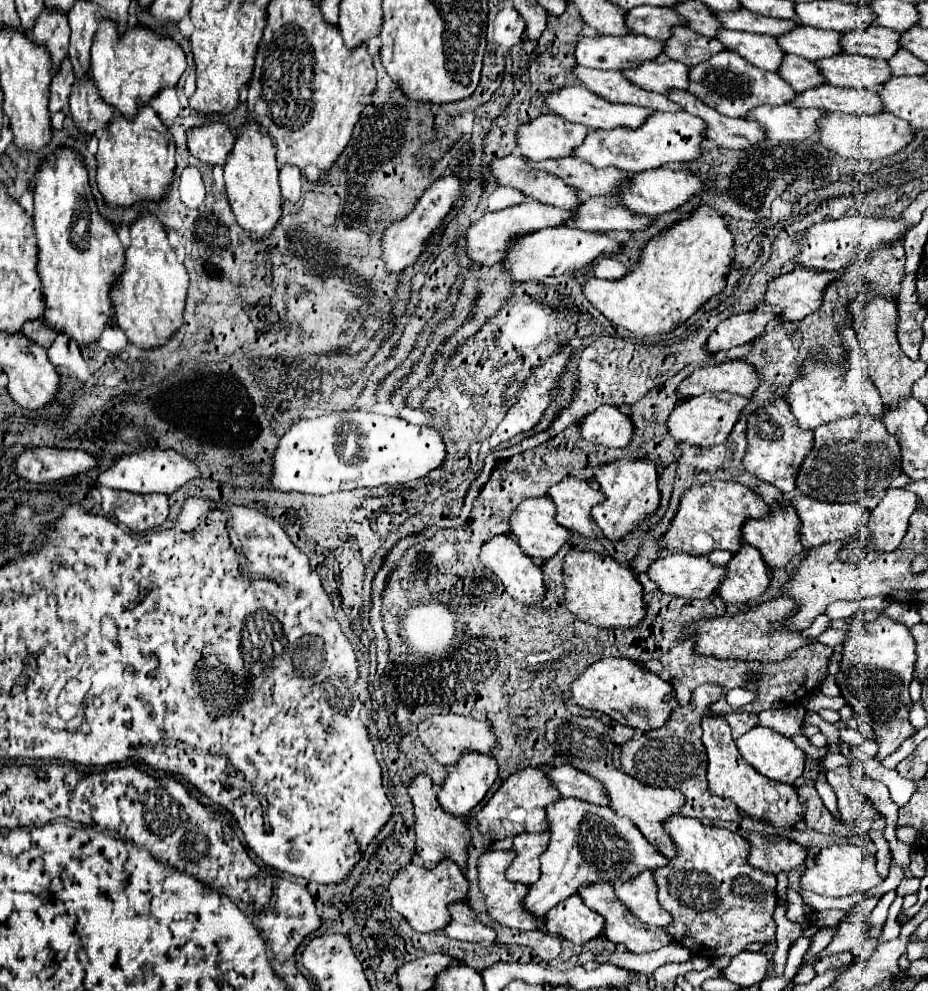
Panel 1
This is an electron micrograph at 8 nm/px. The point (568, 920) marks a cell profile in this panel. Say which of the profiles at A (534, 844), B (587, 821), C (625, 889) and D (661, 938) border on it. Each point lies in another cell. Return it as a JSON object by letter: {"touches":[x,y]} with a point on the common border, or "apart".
{"A":"apart","B":{"touches":[558,903]},"C":"apart","D":{"touches":[592,909]}}

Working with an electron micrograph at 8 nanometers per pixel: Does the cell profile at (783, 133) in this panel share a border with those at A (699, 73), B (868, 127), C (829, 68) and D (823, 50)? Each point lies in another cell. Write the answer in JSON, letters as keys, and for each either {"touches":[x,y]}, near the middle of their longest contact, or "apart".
{"A":{"touches":[767,104]},"B":{"touches":[817,124]},"C":"apart","D":"apart"}

